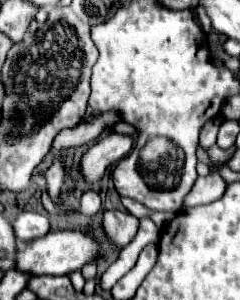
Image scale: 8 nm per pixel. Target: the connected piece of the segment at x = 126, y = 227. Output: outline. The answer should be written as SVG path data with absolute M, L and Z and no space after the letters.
M105 210L102 220L107 237L115 243L117 249L123 249L137 233L139 219L128 212Z

